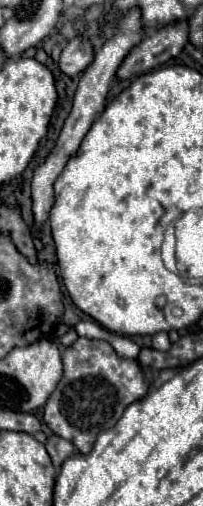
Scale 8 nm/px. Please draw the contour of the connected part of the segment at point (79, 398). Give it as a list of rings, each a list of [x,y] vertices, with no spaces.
[[[77,338],[63,352],[63,378],[45,404],[45,422],[55,434],[73,442],[79,452],[87,454],[99,432],[115,426],[123,410],[143,398],[145,392],[147,386],[135,360],[121,358],[105,340]]]

